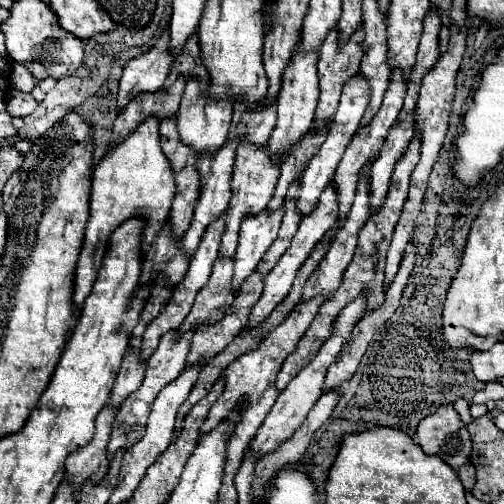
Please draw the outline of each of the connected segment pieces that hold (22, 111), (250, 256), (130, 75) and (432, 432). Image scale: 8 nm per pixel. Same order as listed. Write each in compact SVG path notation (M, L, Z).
M15 92L9 102L7 102L7 112L13 116L13 118L25 118L29 114L33 114L33 110L37 108L37 102L31 94L25 94L25 92Z
M263 210L255 220L243 220L241 234L239 234L239 246L235 254L235 272L231 280L231 292L237 294L241 290L241 284L249 278L251 272L255 272L255 266L263 258L263 254L269 250L269 246L277 238L277 230L281 226L283 210L267 212Z
M165 32L159 42L143 56L133 58L119 80L117 94L117 110L125 110L125 106L139 94L153 94L163 88L165 78L169 76L169 68L173 64L169 52L169 34Z
M453 406L437 408L435 414L417 426L417 442L425 454L439 456L453 470L471 456L471 438Z

